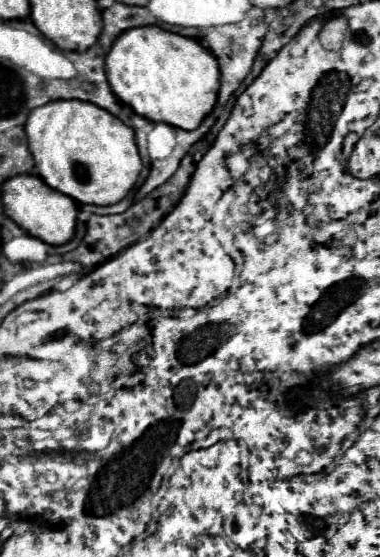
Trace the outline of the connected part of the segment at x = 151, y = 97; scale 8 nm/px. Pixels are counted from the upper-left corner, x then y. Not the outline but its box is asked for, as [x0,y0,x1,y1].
[107,25,219,129]

